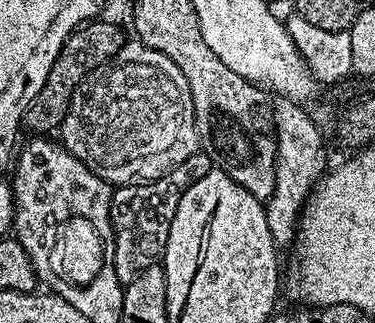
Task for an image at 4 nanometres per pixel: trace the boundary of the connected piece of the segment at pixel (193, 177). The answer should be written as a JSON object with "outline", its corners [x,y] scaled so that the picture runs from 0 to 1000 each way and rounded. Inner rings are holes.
{"outline":[[[525,471],[504,483],[504,495],[483,495],[483,508],[403,563],[320,576],[299,598],[296,700],[307,709],[307,827],[320,864],[347,864],[432,802],[483,607],[515,567],[536,557],[536,545],[568,523],[565,480],[541,474]]]}

